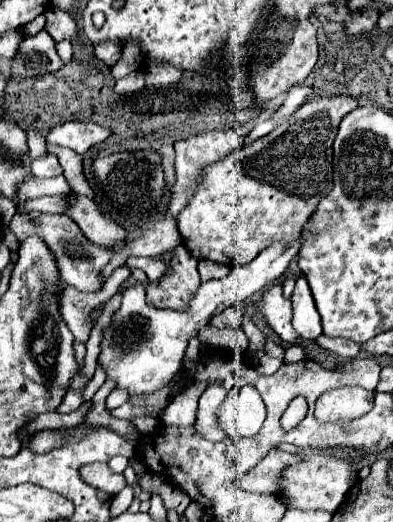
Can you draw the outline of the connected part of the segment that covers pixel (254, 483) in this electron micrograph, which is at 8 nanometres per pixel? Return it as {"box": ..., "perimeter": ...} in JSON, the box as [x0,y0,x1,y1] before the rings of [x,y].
{"box":[239,451,301,494],"perimeter":[[[270,451],[258,464],[239,478],[239,486],[245,492],[257,492],[257,494],[275,494],[275,486],[279,480],[279,474],[287,466],[297,464],[301,458],[290,453],[273,453]]]}

